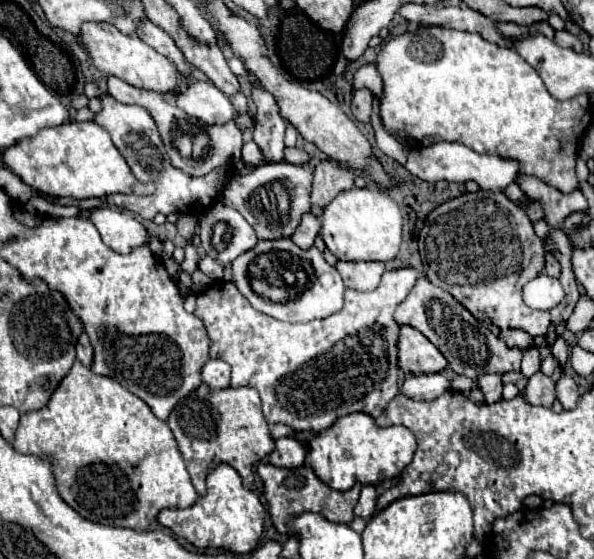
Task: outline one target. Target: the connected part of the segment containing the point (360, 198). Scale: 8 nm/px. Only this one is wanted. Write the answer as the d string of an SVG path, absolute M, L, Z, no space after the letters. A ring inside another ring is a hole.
M350 189L340 193L322 213L322 239L340 261L392 261L402 241L402 213L396 201L380 189Z

